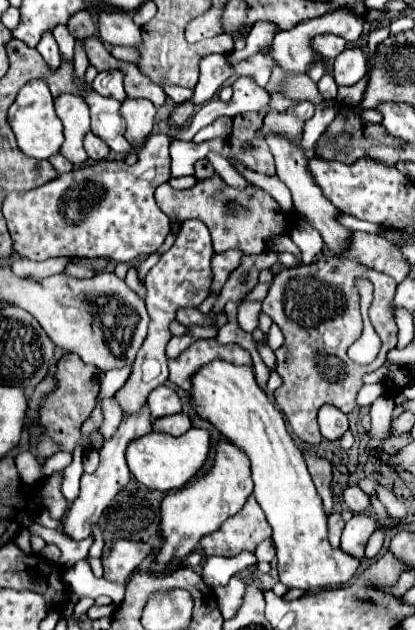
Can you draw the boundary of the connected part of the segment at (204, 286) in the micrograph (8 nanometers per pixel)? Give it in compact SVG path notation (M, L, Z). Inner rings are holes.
M184 220L174 246L166 254L162 254L158 264L148 272L146 308L150 314L150 330L136 354L128 382L116 394L116 400L120 402L124 412L138 412L142 408L142 402L148 398L148 394L168 380L168 358L164 350L168 340L172 338L170 324L176 320L176 312L180 308L200 306L208 298L210 284L212 284L212 270L210 270L212 256L214 250L212 250L212 240L206 224L200 220Z

